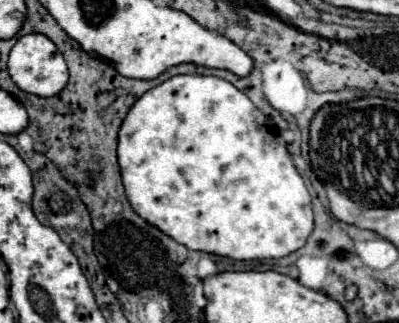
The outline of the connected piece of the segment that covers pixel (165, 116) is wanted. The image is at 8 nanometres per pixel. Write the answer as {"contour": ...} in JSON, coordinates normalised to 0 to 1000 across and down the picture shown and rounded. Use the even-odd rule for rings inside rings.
{"contour":[[[441,232],[366,282],[306,375],[296,505],[331,647],[471,771],[581,802],[697,802],[752,771],[787,709],[777,598],[692,387],[561,245]]]}

